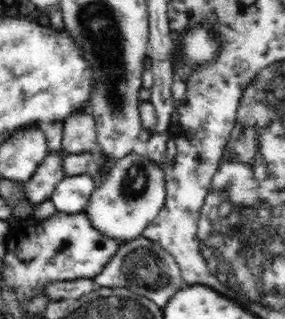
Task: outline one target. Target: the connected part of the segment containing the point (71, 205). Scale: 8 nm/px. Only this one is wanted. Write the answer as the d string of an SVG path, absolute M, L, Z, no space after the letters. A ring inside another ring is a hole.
M107 153L102 157L98 165L98 175L89 174L89 172L81 172L73 176L65 176L53 190L50 200L57 208L57 212L65 214L78 214L89 207L89 201L97 187L101 186L103 179L107 177L107 173L116 160Z

